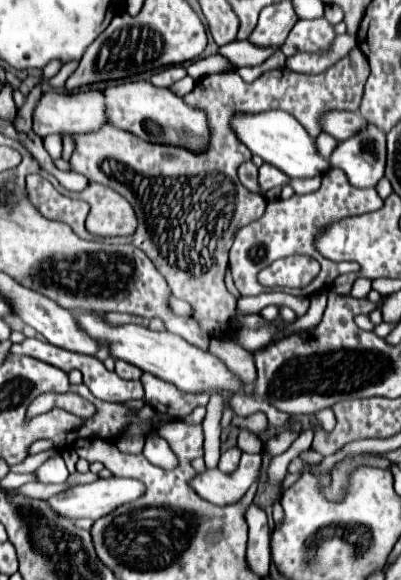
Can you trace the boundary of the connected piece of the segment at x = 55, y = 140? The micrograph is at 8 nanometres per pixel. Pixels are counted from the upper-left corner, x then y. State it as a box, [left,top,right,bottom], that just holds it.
[44,135,62,160]

